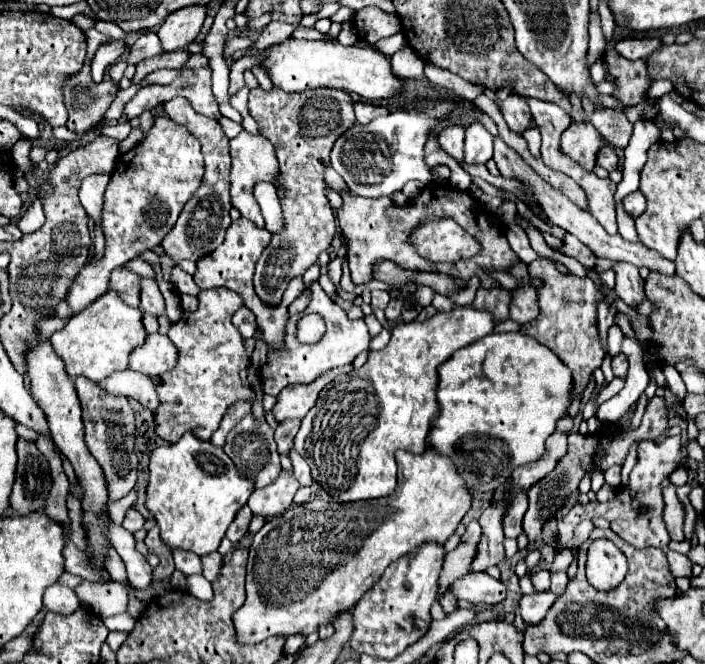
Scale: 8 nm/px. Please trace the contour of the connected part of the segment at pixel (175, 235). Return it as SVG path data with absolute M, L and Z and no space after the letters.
M177 96L175 100L169 100L165 106L165 114L175 120L177 124L185 126L199 142L201 142L201 152L205 158L205 176L203 184L199 186L199 192L185 204L175 228L163 238L161 246L165 252L175 260L181 262L183 258L187 260L199 260L201 256L207 256L213 252L223 242L225 230L231 224L229 210L231 210L231 198L229 198L229 172L231 172L231 154L229 154L229 138L225 136L221 124L217 120L211 120L191 108L187 100Z

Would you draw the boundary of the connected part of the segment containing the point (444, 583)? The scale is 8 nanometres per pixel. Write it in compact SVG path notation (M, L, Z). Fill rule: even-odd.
M471 520L467 524L465 534L461 536L459 546L445 554L445 562L443 562L443 570L441 570L441 578L439 578L439 596L447 590L447 586L457 580L461 574L467 574L471 568L471 560L475 558L475 548L479 546L483 532L481 532L481 524L479 520Z

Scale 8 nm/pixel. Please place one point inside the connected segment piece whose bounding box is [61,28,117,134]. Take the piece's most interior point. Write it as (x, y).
(86, 102)

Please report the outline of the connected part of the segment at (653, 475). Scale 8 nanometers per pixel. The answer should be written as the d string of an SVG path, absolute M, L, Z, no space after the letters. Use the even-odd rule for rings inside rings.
M669 436L661 442L651 442L651 440L643 440L639 442L641 450L637 456L637 464L631 470L629 476L629 488L617 488L617 496L613 502L607 504L599 504L599 502L589 502L589 504L577 504L571 508L571 512L559 520L559 536L557 542L569 542L573 538L573 530L575 526L585 520L585 518L593 518L597 516L605 516L611 520L611 528L617 530L619 536L623 536L625 542L629 542L635 548L647 548L647 546L657 546L657 548L665 548L669 544L669 534L665 530L665 524L661 520L661 482L677 468L683 466L687 462L685 456L681 456L679 446L681 446L681 436ZM661 534L663 534L663 544L661 544Z

